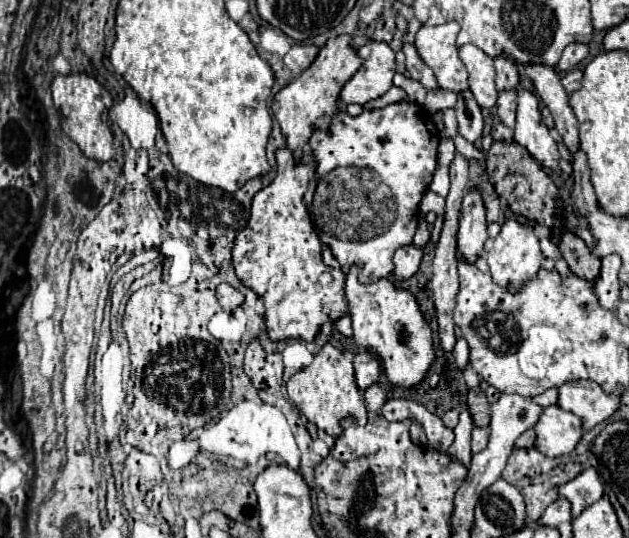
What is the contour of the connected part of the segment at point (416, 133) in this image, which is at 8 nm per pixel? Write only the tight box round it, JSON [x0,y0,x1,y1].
[304,101,439,283]

